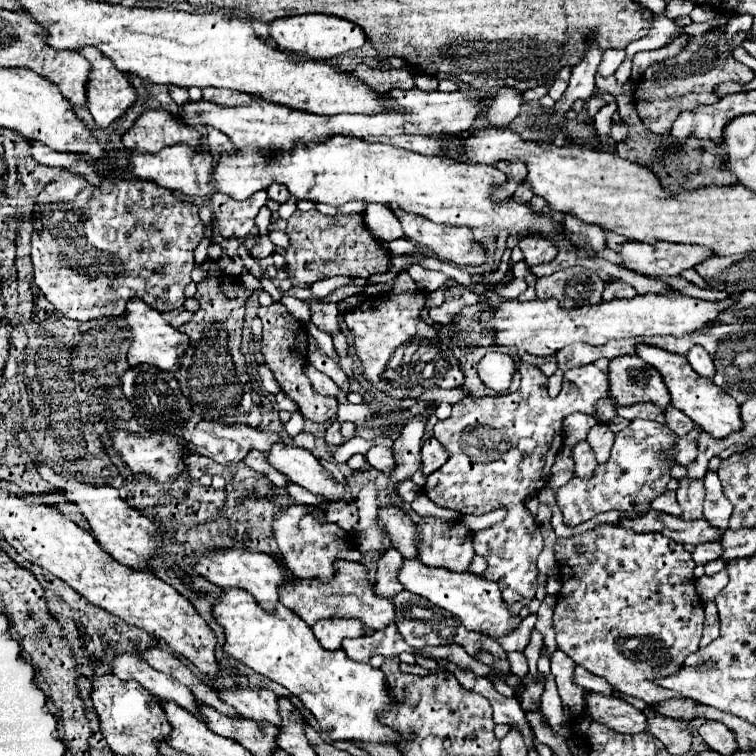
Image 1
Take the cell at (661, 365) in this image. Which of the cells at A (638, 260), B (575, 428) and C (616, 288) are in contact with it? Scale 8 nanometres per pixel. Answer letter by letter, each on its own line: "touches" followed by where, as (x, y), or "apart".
A: apart
B: apart
C: apart

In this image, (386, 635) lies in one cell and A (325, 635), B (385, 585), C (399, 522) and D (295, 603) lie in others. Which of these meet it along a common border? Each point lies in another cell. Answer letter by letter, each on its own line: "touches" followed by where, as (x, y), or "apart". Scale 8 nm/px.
A: touches (349, 636)
B: apart
C: apart
D: touches (383, 627)

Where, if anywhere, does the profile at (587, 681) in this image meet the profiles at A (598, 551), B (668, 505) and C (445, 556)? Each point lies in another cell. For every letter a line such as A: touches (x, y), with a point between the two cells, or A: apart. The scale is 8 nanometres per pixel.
A: touches (595, 674)
B: apart
C: apart

